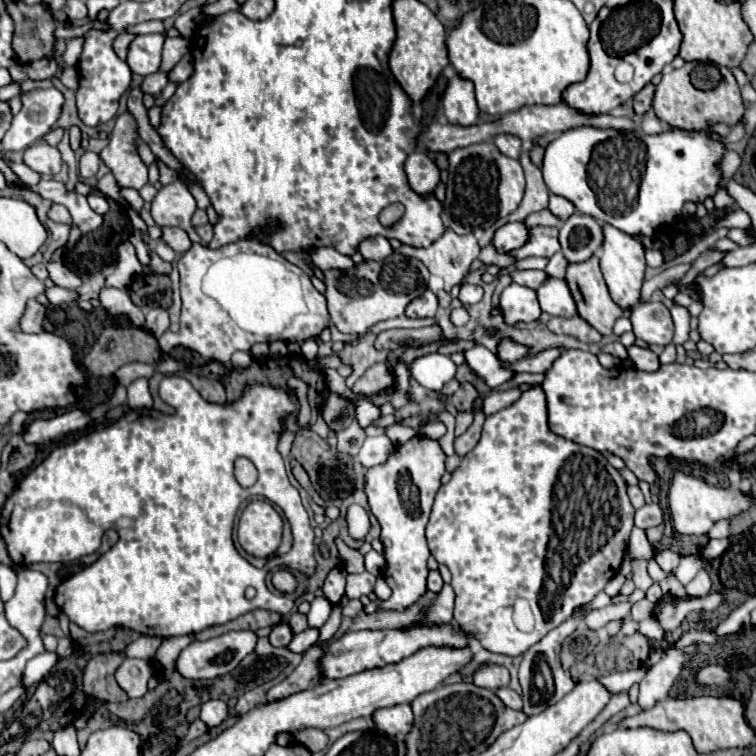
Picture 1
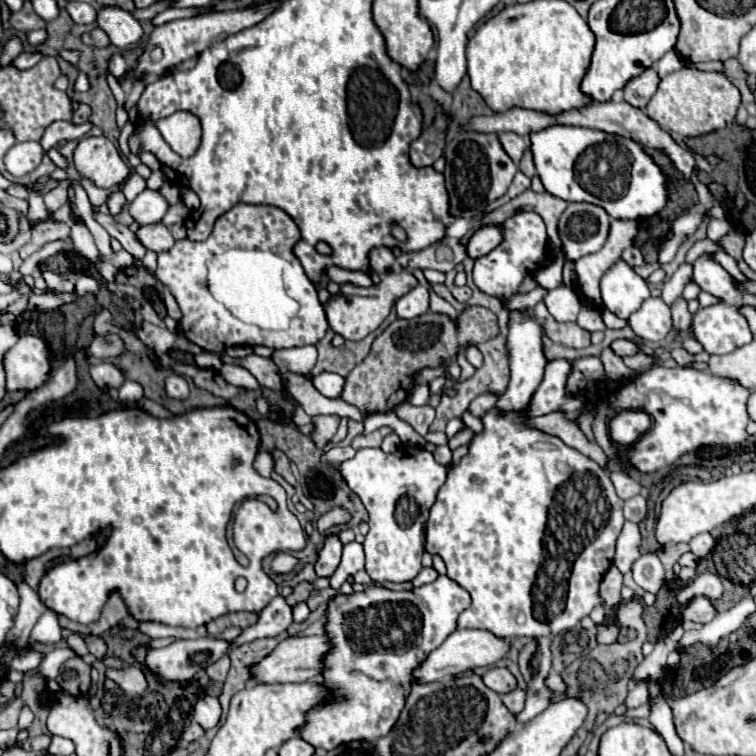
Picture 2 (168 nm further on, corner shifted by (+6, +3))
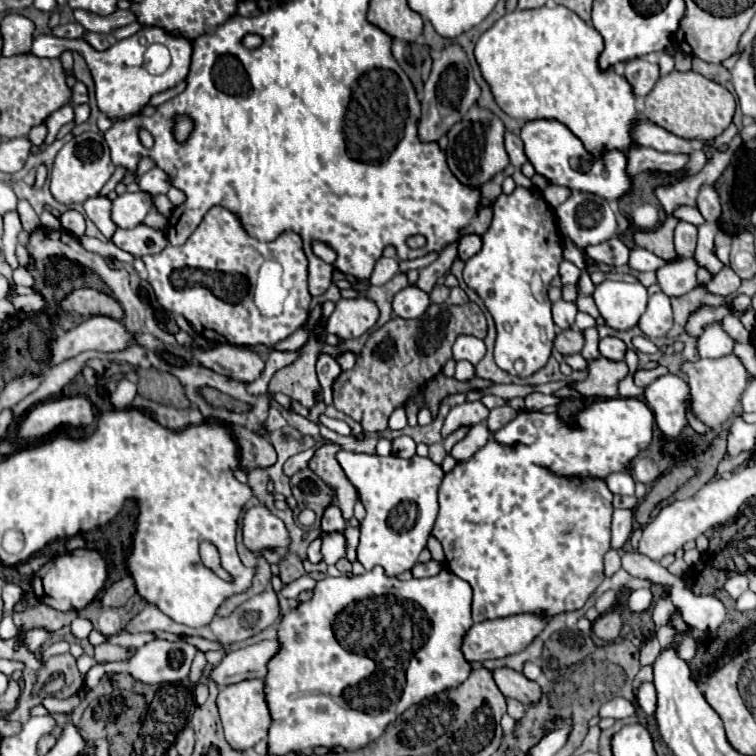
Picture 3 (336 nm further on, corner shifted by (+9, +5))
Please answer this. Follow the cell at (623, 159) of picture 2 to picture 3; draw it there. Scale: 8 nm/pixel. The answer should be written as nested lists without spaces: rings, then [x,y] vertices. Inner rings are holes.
[[[527,121],[521,129],[521,139],[525,143],[525,155],[539,175],[543,175],[551,185],[561,185],[571,191],[595,193],[607,201],[619,201],[633,189],[633,179],[627,175],[627,153],[613,149],[605,151],[601,157],[585,151],[583,143],[559,121]]]

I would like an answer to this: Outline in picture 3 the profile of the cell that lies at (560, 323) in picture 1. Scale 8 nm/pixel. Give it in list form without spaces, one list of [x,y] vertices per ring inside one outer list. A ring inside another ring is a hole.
[[[575,327],[571,329],[563,329],[555,335],[555,341],[553,341],[553,347],[557,351],[561,351],[563,355],[573,355],[573,353],[581,353],[583,349],[583,333]]]

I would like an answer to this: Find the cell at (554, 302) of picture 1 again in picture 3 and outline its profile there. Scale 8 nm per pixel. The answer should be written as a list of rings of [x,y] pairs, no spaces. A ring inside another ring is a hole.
[[[555,301],[553,303],[553,321],[559,329],[569,329],[575,323],[575,317],[578,313],[575,303],[567,303],[567,301]]]

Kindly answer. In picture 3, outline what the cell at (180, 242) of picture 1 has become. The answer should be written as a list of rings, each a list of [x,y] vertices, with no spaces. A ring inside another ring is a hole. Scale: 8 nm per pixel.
[[[145,223],[137,225],[135,229],[117,229],[113,235],[113,243],[133,255],[159,253],[169,245],[163,231],[147,227]]]

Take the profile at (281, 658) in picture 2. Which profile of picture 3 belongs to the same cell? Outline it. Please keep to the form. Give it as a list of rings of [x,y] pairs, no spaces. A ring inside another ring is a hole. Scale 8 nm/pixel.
[[[277,639],[259,641],[241,649],[235,649],[223,657],[213,669],[211,677],[219,687],[227,687],[247,679],[265,679],[269,661],[279,653],[281,645]]]

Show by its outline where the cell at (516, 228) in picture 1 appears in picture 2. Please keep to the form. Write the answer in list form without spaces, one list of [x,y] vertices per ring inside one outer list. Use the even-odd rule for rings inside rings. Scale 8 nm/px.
[[[492,225],[492,227],[480,227],[468,241],[466,245],[466,253],[468,257],[472,259],[478,259],[478,257],[484,257],[486,253],[490,253],[498,243],[502,241],[502,231],[498,225]]]

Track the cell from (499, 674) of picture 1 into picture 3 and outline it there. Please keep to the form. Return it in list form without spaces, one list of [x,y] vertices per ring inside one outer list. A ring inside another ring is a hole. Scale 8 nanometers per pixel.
[[[493,669],[493,679],[499,687],[499,691],[505,697],[513,697],[521,703],[531,703],[531,701],[539,701],[541,697],[541,689],[535,681],[529,681],[523,673],[513,671],[513,669]]]

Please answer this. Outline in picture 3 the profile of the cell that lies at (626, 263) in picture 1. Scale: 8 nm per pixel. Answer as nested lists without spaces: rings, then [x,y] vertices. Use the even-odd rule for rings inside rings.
[[[603,281],[595,287],[595,303],[609,327],[625,331],[637,325],[647,305],[647,289],[641,283]]]

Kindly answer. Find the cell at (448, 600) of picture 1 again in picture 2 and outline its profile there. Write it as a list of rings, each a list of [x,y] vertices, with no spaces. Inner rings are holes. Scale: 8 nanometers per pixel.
[[[440,575],[434,583],[416,587],[412,591],[392,591],[386,587],[368,585],[362,593],[336,593],[328,601],[324,625],[324,635],[330,643],[330,651],[322,659],[322,683],[326,689],[330,689],[330,695],[326,703],[306,713],[306,723],[298,727],[298,735],[306,743],[322,747],[326,751],[352,741],[370,743],[384,737],[394,727],[406,703],[404,689],[414,685],[414,667],[418,667],[418,663],[422,663],[422,659],[426,659],[426,655],[434,651],[434,647],[440,647],[444,639],[456,631],[458,615],[466,607],[470,607],[470,593],[446,575]]]

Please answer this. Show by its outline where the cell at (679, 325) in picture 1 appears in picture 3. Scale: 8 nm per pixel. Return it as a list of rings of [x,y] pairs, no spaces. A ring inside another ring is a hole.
[[[681,221],[675,227],[675,253],[677,259],[689,259],[695,253],[695,243],[697,243],[697,227],[691,223]]]

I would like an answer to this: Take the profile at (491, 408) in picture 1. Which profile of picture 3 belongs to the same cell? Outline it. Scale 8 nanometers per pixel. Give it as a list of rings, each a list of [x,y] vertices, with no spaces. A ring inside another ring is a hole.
[[[467,401],[463,405],[455,405],[443,425],[443,437],[447,437],[451,431],[455,431],[461,425],[475,425],[485,421],[489,415],[489,409],[481,401]]]

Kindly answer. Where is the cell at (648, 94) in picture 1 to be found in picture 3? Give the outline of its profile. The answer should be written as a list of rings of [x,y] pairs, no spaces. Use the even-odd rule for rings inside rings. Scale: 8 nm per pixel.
[[[641,57],[635,61],[627,61],[623,67],[623,77],[633,87],[635,97],[645,97],[659,79],[659,65],[649,63],[647,59]]]

